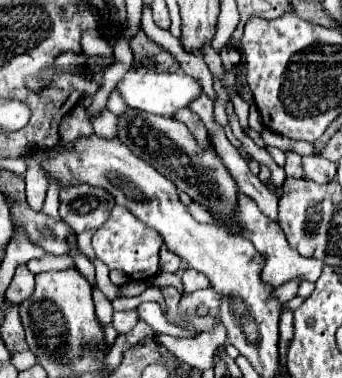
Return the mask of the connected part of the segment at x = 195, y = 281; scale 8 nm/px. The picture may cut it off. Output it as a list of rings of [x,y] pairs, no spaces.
[[[188,268],[182,272],[182,286],[184,286],[184,292],[194,292],[194,290],[200,290],[200,288],[208,288],[208,278],[202,276],[200,272]]]

